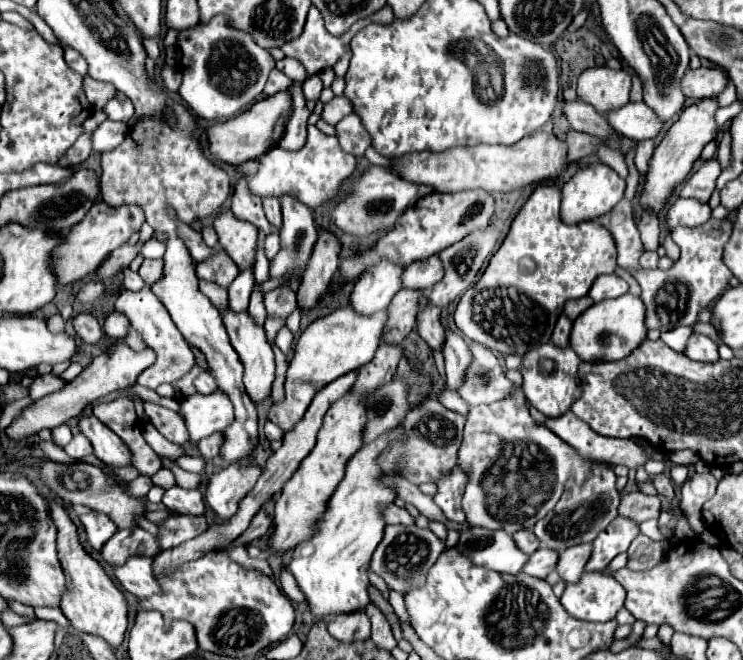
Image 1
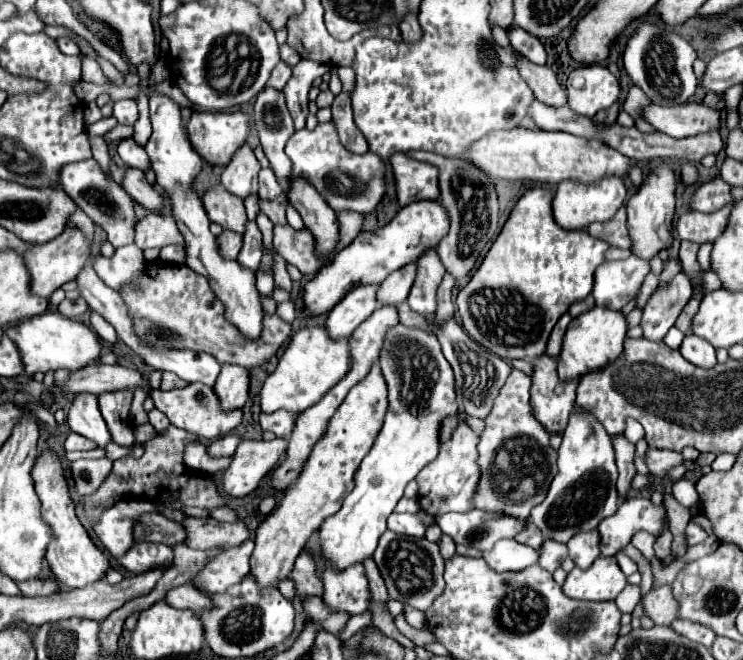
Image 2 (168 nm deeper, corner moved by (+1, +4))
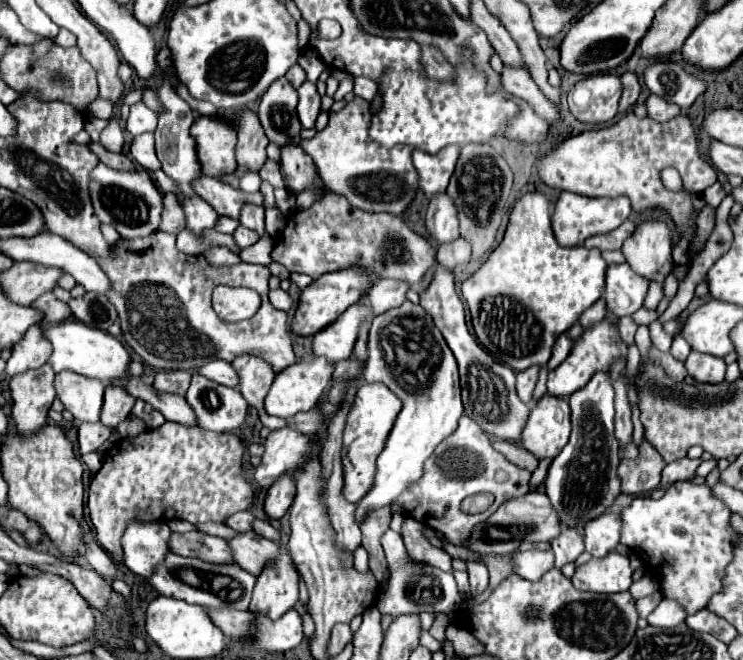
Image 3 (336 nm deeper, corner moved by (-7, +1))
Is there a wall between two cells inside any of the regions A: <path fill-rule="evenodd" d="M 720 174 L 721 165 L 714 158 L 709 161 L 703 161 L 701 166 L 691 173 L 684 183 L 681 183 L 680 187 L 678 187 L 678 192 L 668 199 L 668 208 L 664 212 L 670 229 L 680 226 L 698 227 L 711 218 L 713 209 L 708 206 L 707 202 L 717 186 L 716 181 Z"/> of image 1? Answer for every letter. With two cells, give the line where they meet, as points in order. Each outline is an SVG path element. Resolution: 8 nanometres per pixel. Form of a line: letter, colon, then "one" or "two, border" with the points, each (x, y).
A: two, border (706, 203), (699, 201), (695, 197), (678, 197), (668, 204)

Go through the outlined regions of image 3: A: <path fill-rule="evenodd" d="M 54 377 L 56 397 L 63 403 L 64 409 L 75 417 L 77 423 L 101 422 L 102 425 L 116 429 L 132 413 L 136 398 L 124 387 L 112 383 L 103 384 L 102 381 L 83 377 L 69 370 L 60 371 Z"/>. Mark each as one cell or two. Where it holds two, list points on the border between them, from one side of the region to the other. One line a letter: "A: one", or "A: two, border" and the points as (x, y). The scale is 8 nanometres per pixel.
A: two, border (106, 384), (103, 389), (102, 405), (99, 414), (100, 421)

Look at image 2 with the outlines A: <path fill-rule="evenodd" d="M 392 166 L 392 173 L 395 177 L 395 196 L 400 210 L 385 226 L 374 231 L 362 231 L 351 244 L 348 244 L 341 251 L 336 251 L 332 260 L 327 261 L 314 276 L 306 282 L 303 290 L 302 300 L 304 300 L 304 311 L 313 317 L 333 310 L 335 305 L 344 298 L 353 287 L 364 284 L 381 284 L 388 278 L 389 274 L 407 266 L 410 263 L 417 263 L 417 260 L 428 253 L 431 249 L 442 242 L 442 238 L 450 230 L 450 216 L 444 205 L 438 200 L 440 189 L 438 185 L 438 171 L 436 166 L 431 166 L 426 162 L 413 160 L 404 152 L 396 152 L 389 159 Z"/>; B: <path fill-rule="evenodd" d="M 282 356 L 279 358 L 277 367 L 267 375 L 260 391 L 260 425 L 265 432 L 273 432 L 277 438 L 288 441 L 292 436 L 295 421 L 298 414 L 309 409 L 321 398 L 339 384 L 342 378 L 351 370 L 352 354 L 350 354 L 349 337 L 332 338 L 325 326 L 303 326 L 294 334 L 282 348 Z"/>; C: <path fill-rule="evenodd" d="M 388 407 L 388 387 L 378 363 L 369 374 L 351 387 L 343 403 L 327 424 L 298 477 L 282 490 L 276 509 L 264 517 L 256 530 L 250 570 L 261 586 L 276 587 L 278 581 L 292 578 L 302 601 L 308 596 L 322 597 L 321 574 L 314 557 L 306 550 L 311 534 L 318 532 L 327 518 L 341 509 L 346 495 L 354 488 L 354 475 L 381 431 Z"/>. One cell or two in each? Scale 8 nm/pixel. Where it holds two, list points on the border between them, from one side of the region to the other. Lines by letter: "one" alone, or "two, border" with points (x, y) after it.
A: two, border (437, 199), (420, 198), (400, 207)
B: two, border (262, 413), (272, 413), (278, 409), (285, 409), (296, 416)
C: two, border (304, 550), (294, 559), (293, 567), (289, 572), (290, 576)

